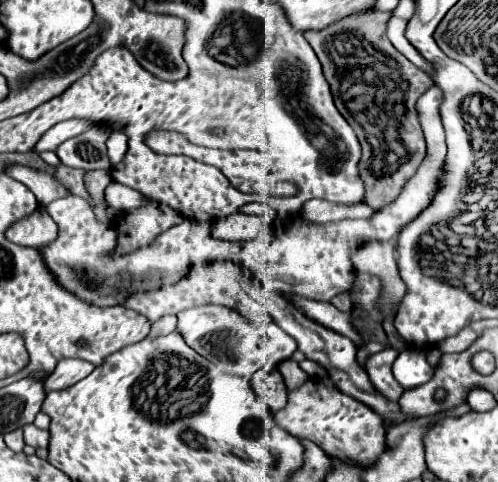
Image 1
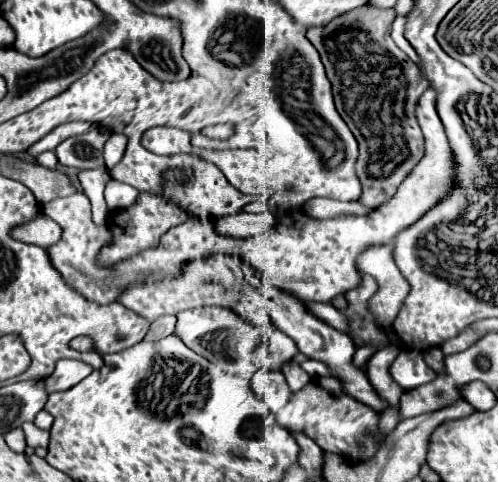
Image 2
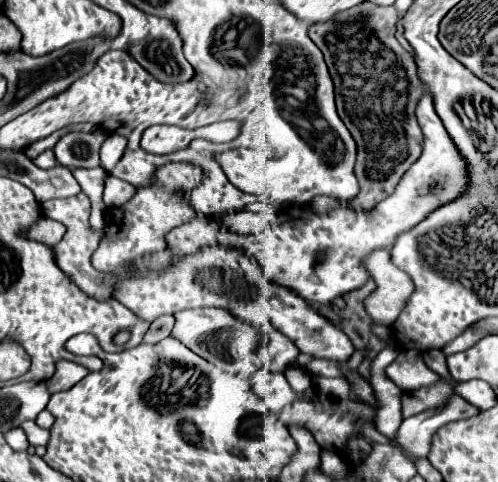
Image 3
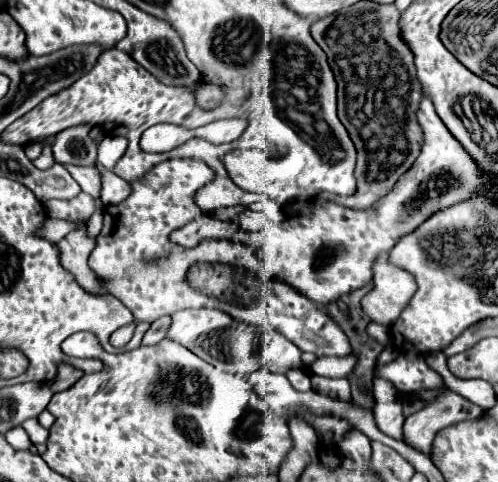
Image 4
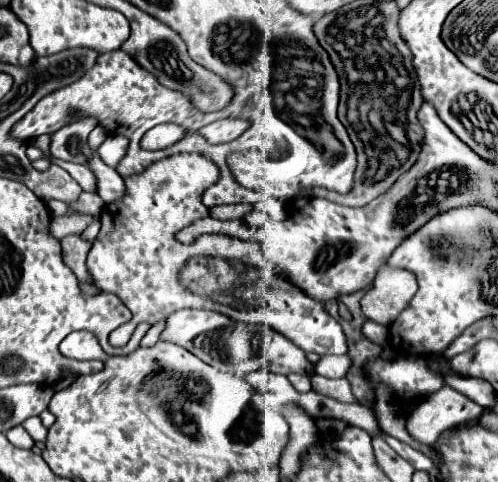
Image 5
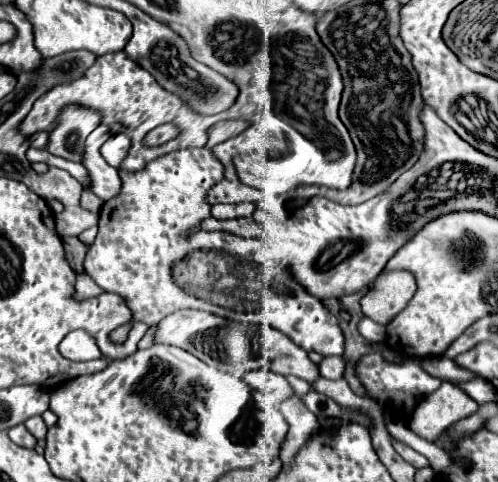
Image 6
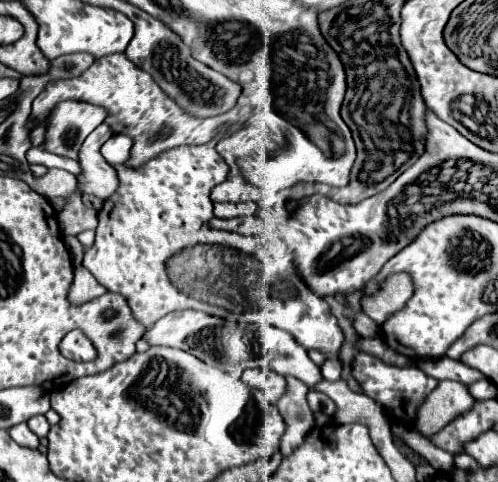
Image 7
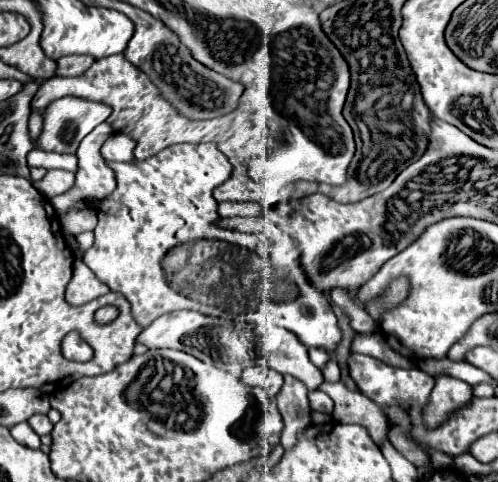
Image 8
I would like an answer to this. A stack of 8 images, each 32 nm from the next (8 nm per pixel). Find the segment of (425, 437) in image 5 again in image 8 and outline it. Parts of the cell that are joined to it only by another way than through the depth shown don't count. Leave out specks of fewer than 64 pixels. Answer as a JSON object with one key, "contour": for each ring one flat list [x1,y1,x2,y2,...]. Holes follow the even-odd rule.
{"contour":[[436,376,436,386,430,396,430,404,424,410,424,420,430,428,442,424,452,410,458,410,472,398,472,388,464,380,452,376]]}

